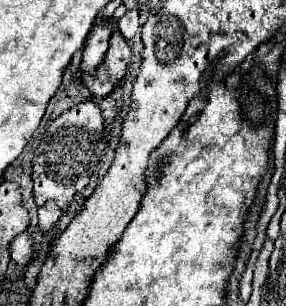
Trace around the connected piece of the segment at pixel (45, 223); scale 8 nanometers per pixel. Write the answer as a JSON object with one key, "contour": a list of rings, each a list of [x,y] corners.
{"contour":[[[50,200],[38,208],[38,224],[44,232],[52,230],[52,226],[60,220],[60,216],[62,216],[62,210],[58,208],[58,204],[54,200]]]}

